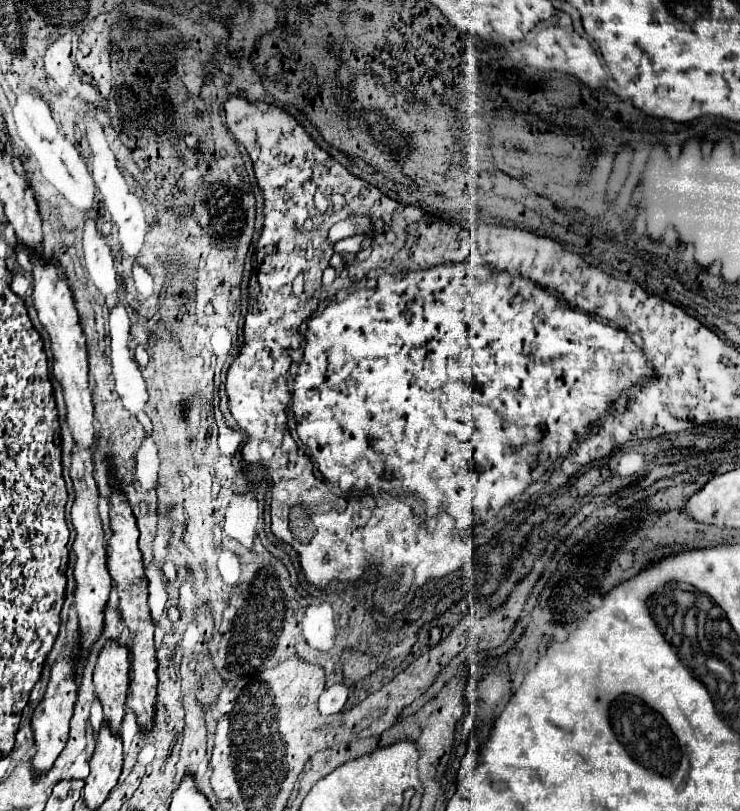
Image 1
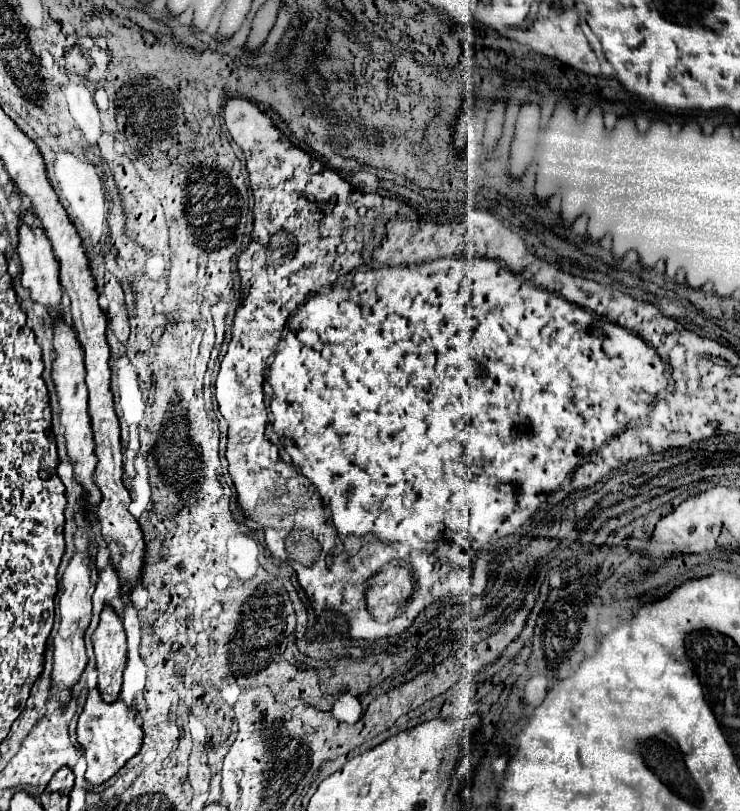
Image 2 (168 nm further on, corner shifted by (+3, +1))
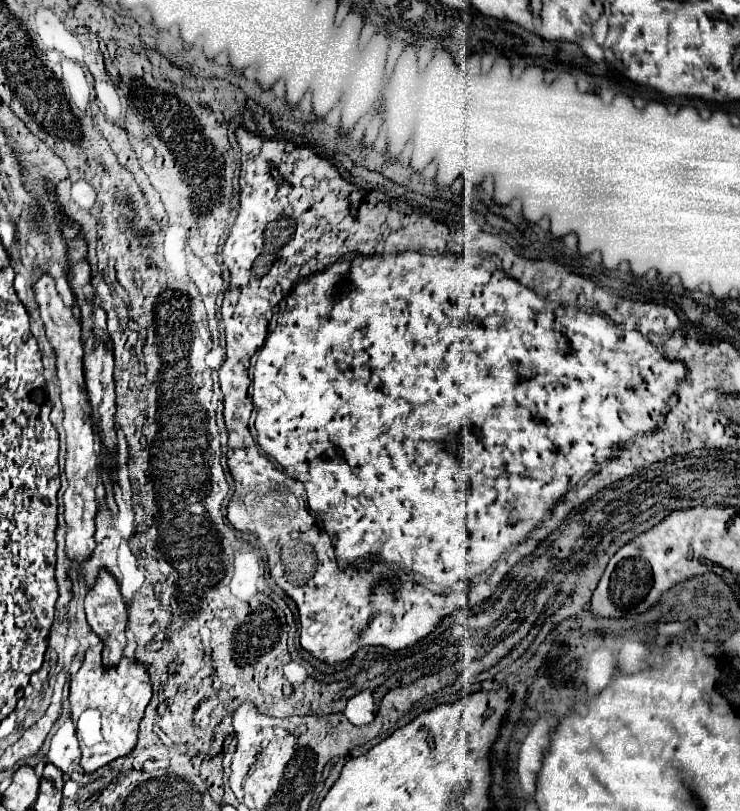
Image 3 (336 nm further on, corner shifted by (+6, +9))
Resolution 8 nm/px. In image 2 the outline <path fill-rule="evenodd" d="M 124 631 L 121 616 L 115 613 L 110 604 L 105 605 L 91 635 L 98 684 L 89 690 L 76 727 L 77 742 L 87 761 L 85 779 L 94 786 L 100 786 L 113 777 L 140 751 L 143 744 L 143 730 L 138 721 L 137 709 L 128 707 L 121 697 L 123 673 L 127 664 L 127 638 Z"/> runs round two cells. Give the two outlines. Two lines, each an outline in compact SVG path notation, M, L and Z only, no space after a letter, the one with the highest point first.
M110 604L105 605L91 635L98 671L97 688L105 703L113 703L121 696L127 664L127 638L124 631L121 616L115 613Z
M97 687L89 690L77 719L76 737L87 761L85 779L92 785L104 784L140 751L143 730L136 712L137 709L128 707L121 696L113 703L105 703Z

